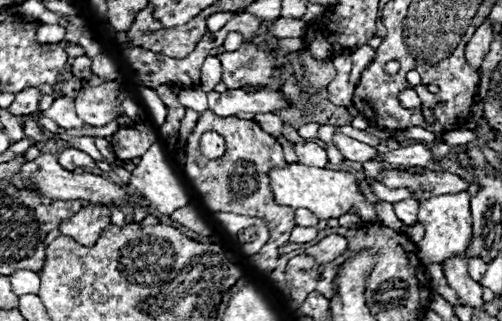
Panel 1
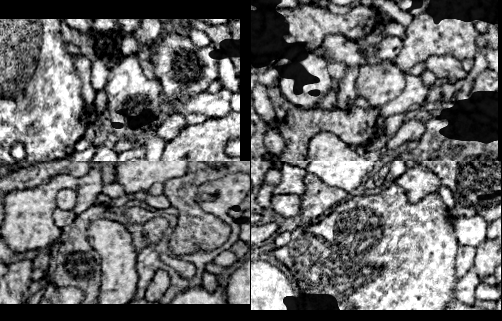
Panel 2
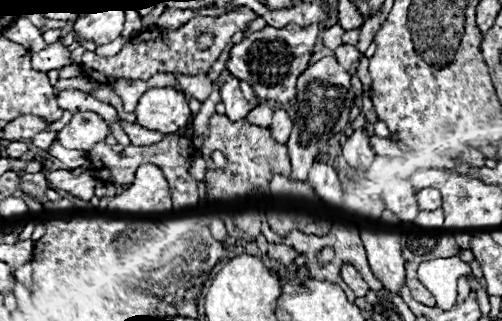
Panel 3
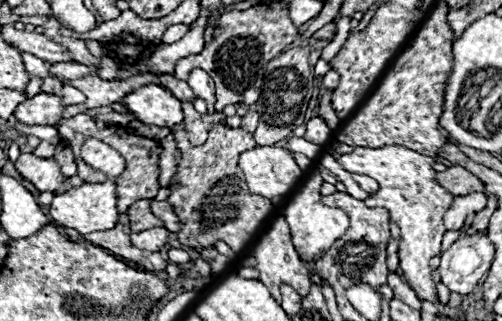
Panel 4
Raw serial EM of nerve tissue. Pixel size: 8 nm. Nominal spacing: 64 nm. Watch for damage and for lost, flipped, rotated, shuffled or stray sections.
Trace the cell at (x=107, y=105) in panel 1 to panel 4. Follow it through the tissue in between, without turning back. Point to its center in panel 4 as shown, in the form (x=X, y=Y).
(x=43, y=110)

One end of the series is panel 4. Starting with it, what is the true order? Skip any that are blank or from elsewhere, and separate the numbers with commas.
4, 3, 2, 1

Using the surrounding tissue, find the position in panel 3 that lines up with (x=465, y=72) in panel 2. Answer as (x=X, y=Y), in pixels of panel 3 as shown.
(x=0, y=137)

